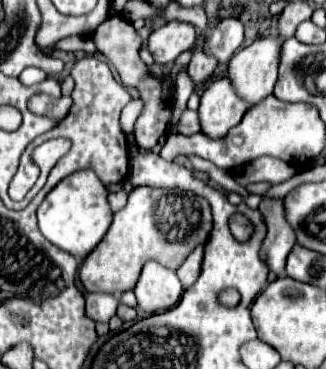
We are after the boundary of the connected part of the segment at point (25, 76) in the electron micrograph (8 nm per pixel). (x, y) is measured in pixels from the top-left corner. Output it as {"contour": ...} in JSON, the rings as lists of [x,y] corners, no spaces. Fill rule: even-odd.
{"contour":[[[28,67],[28,69],[24,69],[20,73],[20,81],[24,85],[34,85],[34,83],[40,83],[44,79],[46,79],[46,73],[42,69],[38,69],[38,67]]]}

